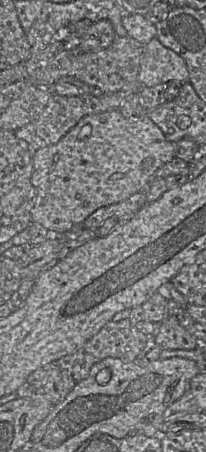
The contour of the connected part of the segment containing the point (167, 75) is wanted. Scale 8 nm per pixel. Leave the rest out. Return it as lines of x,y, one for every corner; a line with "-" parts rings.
157,38
144,46
140,62
138,84
153,87
171,81
187,82
189,73
183,58
165,47

